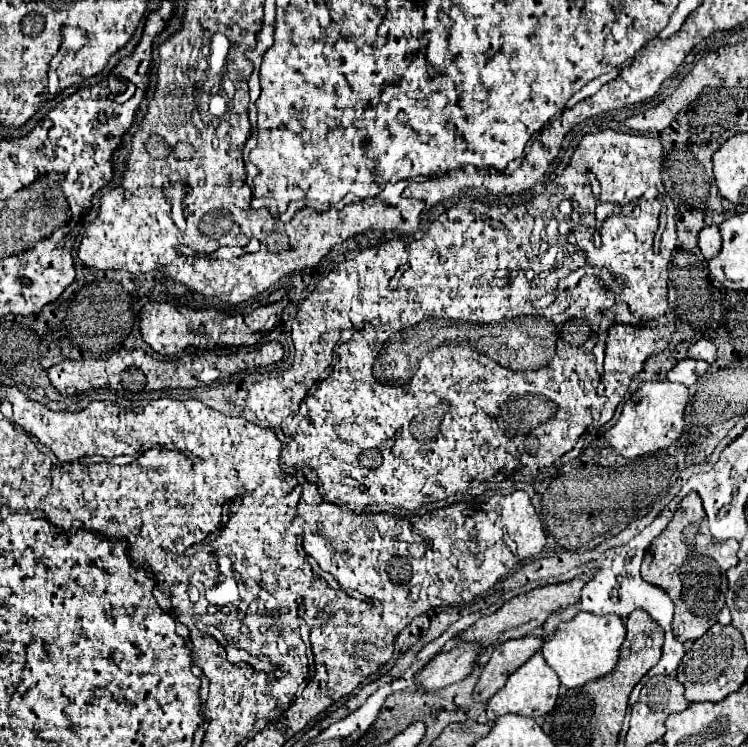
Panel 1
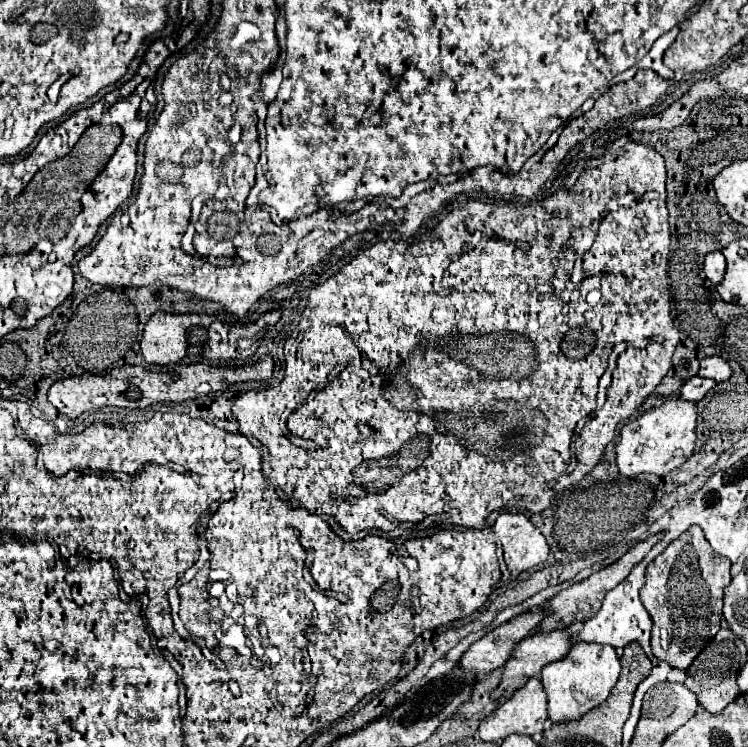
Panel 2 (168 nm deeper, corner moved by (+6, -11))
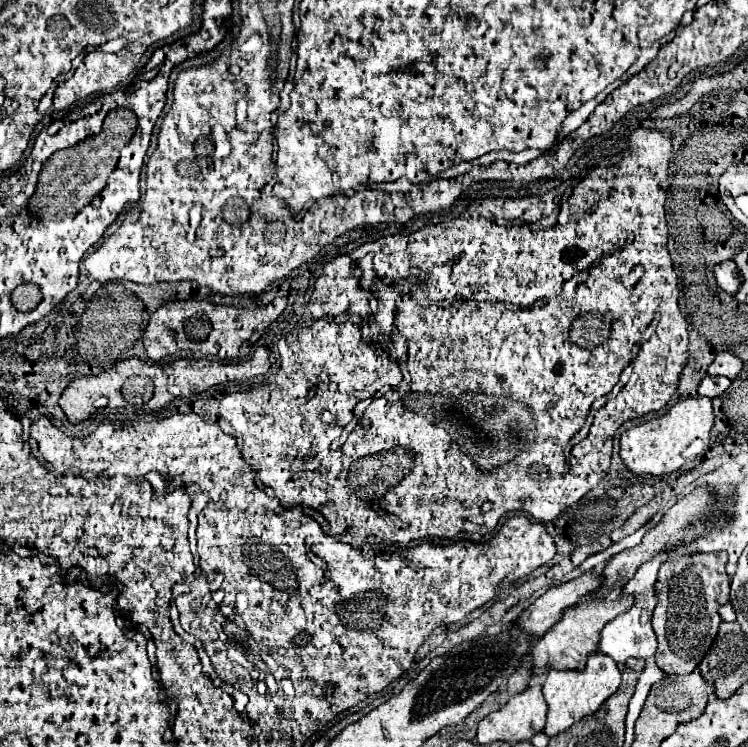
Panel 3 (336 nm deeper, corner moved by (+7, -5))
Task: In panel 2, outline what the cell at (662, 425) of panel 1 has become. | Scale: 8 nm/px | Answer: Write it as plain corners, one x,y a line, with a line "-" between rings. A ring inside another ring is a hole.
665,400
661,406
655,406
637,418
629,420
619,434
619,442
615,444
617,466
619,472
635,478
641,472
651,472
657,476
665,476
671,470
679,468
695,448
695,402
685,400

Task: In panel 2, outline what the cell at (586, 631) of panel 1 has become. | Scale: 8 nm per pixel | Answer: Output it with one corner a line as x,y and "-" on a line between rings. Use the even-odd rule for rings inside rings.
573,642
573,648
569,648
569,656
565,656
565,660
545,664
541,670
541,682
549,700
549,718
553,722
581,718
585,712
607,700
619,678
619,672
621,664
613,648
589,642

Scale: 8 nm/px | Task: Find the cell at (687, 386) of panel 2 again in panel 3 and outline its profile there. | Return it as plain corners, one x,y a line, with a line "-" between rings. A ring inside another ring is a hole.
706,376
698,386
698,394
716,398
716,396
722,396
730,388
730,384
732,384
732,380
726,376

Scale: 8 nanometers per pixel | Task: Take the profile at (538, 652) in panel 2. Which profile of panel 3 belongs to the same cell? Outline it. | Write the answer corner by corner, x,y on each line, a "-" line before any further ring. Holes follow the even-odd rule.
618,598
618,600
584,600
572,608
568,608
558,624
552,626
552,630
534,644
532,648
532,660
534,660
534,674
532,678
540,678
548,670
584,670
586,660
590,654
600,650
600,630
604,624
608,624
612,618
624,614
632,606
632,598

